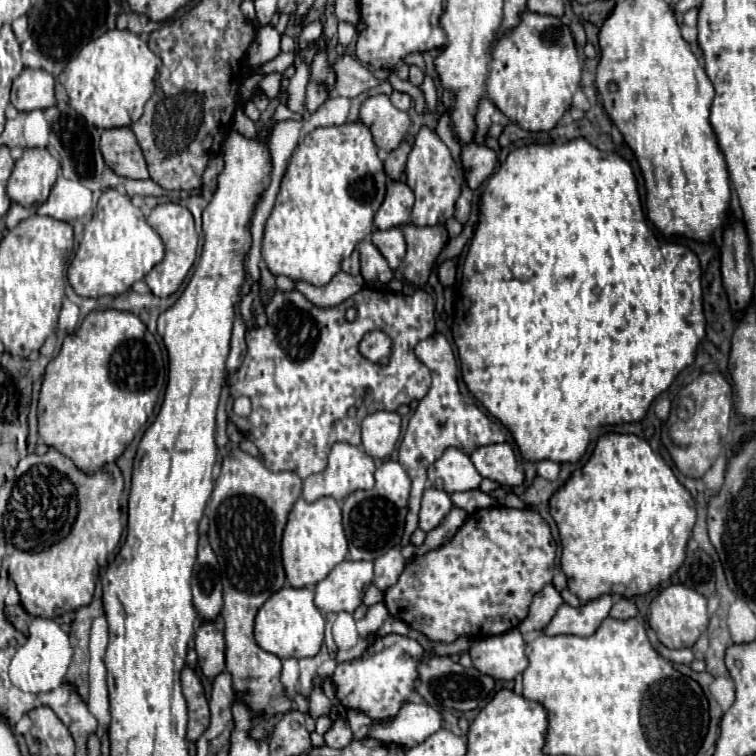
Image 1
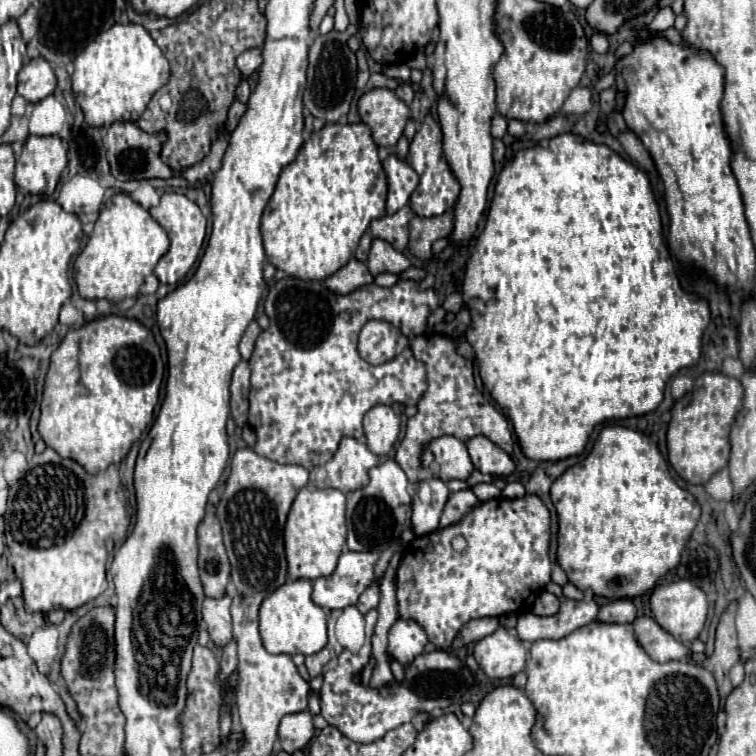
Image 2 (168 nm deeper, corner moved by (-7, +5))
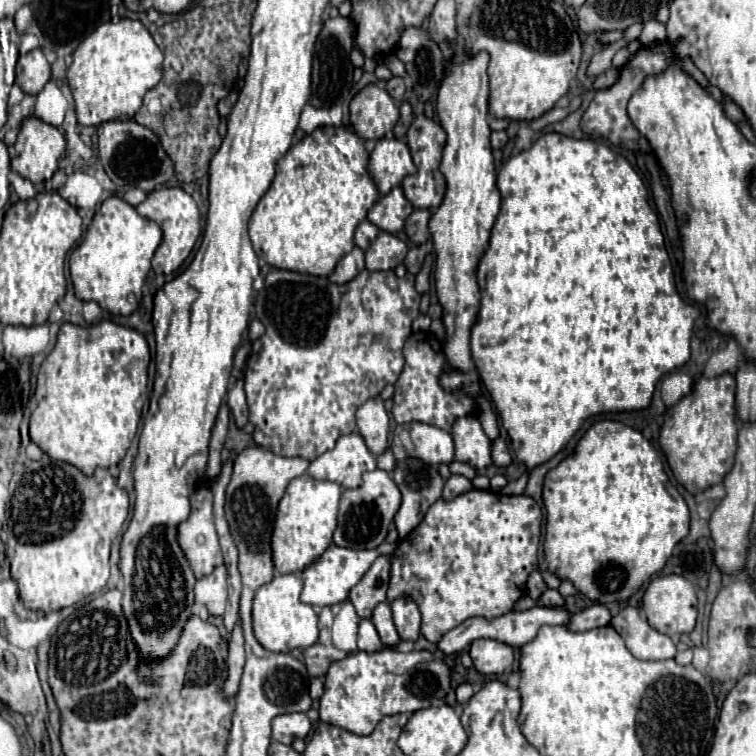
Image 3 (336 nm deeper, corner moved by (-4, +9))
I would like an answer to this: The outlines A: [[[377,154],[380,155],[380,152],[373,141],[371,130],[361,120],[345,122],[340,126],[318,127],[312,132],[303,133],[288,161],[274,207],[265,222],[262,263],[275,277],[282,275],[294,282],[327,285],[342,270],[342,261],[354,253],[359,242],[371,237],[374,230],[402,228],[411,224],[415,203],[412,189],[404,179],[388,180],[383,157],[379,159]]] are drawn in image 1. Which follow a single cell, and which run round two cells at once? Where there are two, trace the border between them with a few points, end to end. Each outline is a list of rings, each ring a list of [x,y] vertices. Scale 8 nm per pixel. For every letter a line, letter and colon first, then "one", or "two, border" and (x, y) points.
A: two, border (388, 180), (384, 198), (373, 215), (374, 229)

